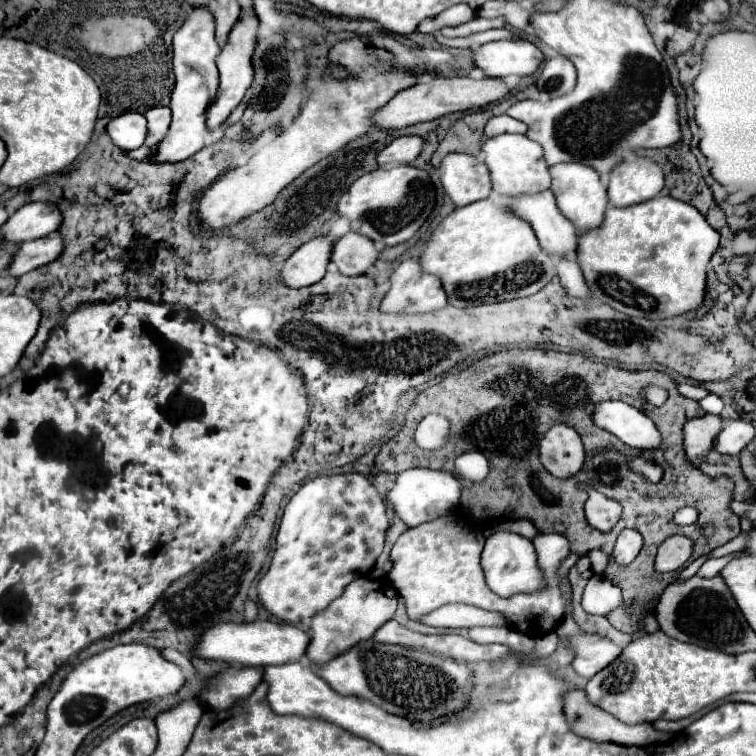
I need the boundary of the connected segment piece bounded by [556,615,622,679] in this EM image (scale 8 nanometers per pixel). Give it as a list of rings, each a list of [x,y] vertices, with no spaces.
[[[570,615],[556,627],[556,633],[564,641],[564,645],[574,653],[572,667],[578,675],[586,679],[594,677],[594,673],[602,671],[622,653],[622,649],[608,637],[586,633],[584,629],[580,629]]]

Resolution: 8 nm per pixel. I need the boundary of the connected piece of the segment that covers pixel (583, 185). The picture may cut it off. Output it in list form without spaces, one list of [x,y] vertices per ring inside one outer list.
[[[568,161],[568,163],[552,165],[550,177],[552,177],[552,193],[556,197],[560,211],[564,213],[564,217],[568,217],[578,231],[596,229],[596,225],[600,225],[600,221],[604,219],[604,211],[608,209],[606,185],[602,183],[598,171],[584,163]]]

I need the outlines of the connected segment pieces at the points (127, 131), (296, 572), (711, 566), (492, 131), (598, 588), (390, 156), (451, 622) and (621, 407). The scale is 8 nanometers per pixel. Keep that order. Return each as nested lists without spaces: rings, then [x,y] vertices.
[[[124,113],[108,123],[108,135],[122,149],[138,149],[146,139],[146,117],[140,113]]]
[[[342,473],[342,475],[330,475],[330,477],[314,477],[314,479],[306,481],[298,489],[298,493],[292,495],[292,499],[288,501],[288,505],[284,509],[284,517],[282,517],[282,523],[280,523],[280,529],[278,529],[278,535],[276,535],[276,547],[274,547],[274,557],[272,557],[270,569],[268,569],[268,573],[258,583],[258,597],[260,597],[262,605],[272,615],[276,615],[282,621],[290,621],[290,623],[306,623],[306,621],[310,621],[314,617],[314,613],[318,613],[320,609],[326,609],[328,601],[334,601],[336,597],[340,597],[340,591],[344,591],[344,585],[348,585],[348,581],[354,581],[356,577],[362,577],[362,575],[366,577],[370,573],[370,569],[374,567],[378,555],[382,553],[386,529],[388,529],[388,517],[386,517],[384,497],[376,491],[376,487],[374,487],[374,483],[372,483],[372,479],[368,475],[362,475],[362,473]]]
[[[738,551],[738,553],[730,553],[726,557],[720,557],[720,559],[708,559],[702,567],[700,567],[700,577],[716,577],[732,559],[736,557],[744,557],[744,555],[750,555],[750,551]]]
[[[498,115],[492,117],[492,121],[488,121],[488,129],[484,129],[484,137],[494,137],[500,133],[526,133],[526,125],[512,119],[510,115]]]
[[[594,575],[586,589],[584,589],[584,597],[582,597],[582,605],[586,613],[592,615],[608,615],[612,609],[622,605],[622,597],[620,597],[620,589],[610,583],[606,577],[602,575]]]
[[[416,135],[398,137],[378,153],[376,161],[378,161],[378,165],[384,165],[384,163],[402,163],[402,165],[412,163],[420,155],[422,145],[424,145],[422,137],[416,137]]]
[[[444,605],[428,617],[424,617],[426,625],[432,627],[476,627],[476,625],[506,625],[506,621],[498,613],[488,613],[484,609],[472,605]]]
[[[602,401],[600,405],[596,405],[592,417],[596,419],[596,425],[614,433],[632,449],[658,449],[662,443],[660,431],[656,429],[654,421],[640,409],[626,405],[624,401]]]

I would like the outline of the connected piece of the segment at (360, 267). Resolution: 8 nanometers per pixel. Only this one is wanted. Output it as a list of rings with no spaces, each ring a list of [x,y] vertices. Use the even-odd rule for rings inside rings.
[[[344,233],[332,245],[330,261],[344,275],[362,275],[368,267],[378,259],[378,247],[368,237],[360,237],[360,233]]]

